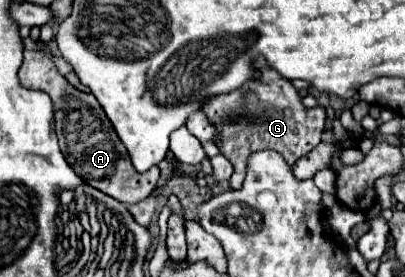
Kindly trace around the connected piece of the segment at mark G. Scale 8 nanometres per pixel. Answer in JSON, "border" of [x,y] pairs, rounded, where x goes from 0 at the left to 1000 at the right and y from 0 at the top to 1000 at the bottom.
{"border":[[[635,213],[635,242],[649,271],[640,285],[620,285],[610,314],[600,314],[610,329],[595,321],[590,343],[536,343],[501,386],[501,408],[541,473],[531,523],[546,531],[546,552],[580,603],[580,625],[565,646],[575,682],[600,668],[615,560],[649,538],[674,538],[694,552],[714,596],[723,596],[738,567],[758,560],[793,516],[793,480],[807,430],[798,386],[748,386],[743,350],[733,343],[733,321],[719,307],[719,292],[694,285],[694,271],[664,249],[649,213]]]}

